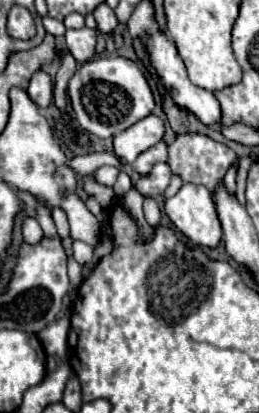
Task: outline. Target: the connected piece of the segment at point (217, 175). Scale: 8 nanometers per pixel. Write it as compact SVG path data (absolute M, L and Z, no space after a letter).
M200 133L178 135L176 141L168 147L168 165L170 165L172 173L180 175L186 183L204 185L210 191L224 179L226 169L234 161L236 161L236 153L228 145L222 145L222 143L214 141L214 139L210 139L208 135L200 135Z

